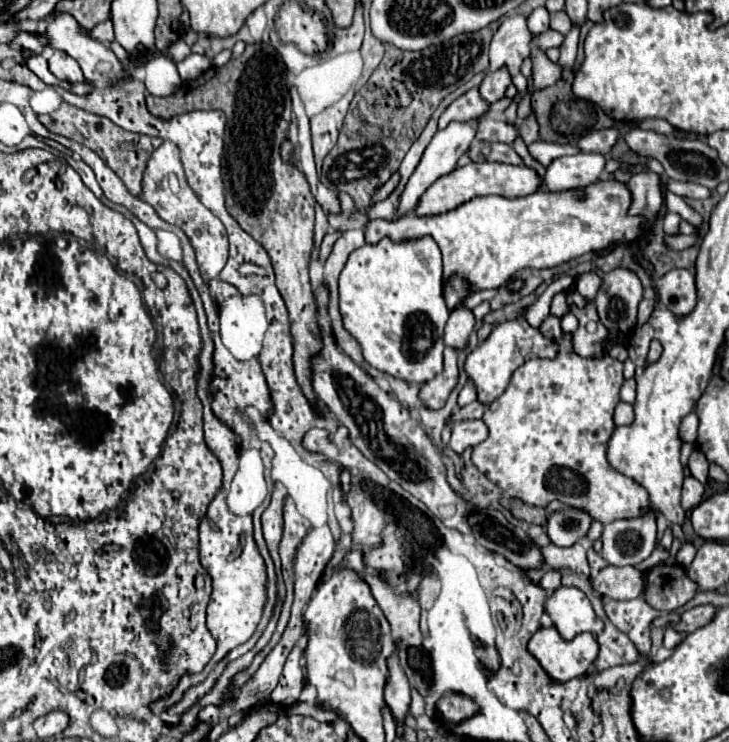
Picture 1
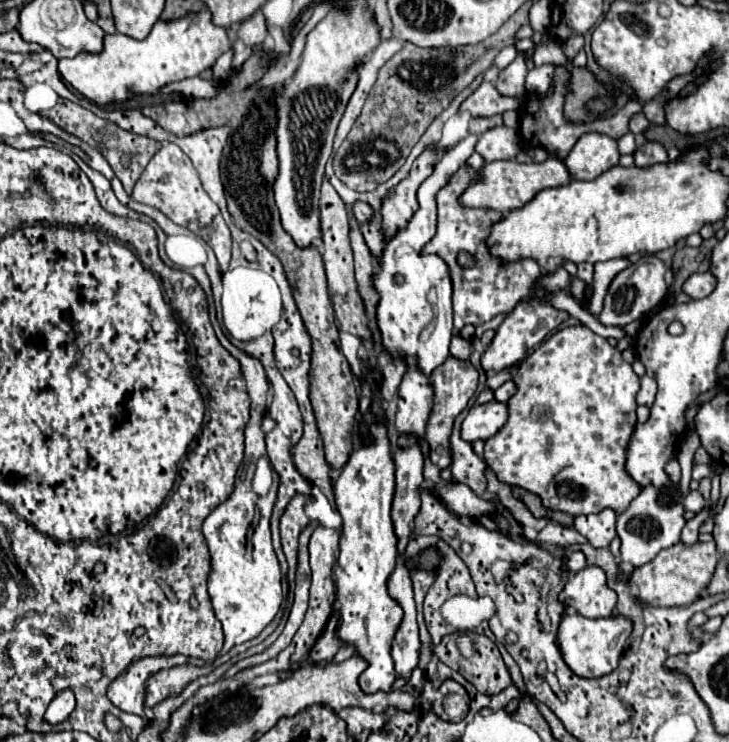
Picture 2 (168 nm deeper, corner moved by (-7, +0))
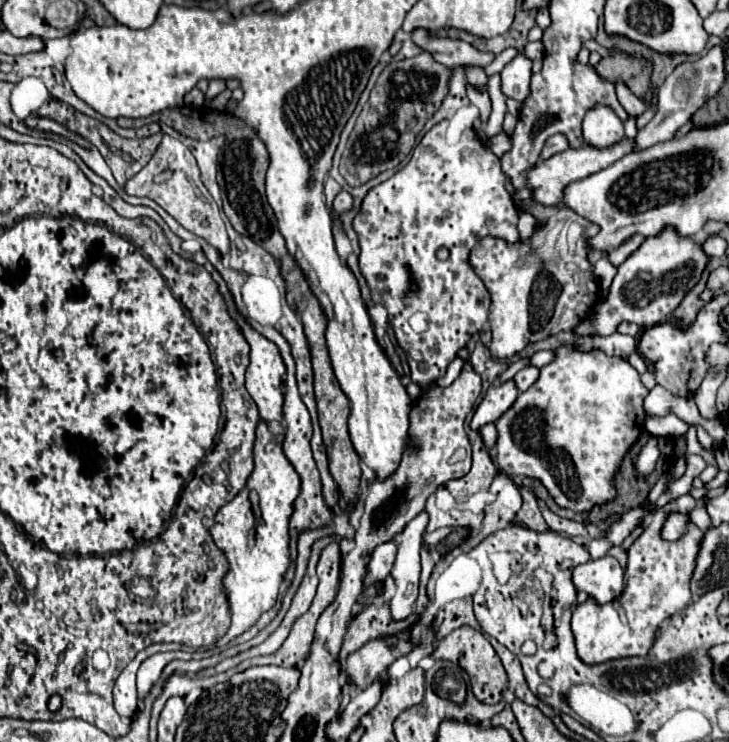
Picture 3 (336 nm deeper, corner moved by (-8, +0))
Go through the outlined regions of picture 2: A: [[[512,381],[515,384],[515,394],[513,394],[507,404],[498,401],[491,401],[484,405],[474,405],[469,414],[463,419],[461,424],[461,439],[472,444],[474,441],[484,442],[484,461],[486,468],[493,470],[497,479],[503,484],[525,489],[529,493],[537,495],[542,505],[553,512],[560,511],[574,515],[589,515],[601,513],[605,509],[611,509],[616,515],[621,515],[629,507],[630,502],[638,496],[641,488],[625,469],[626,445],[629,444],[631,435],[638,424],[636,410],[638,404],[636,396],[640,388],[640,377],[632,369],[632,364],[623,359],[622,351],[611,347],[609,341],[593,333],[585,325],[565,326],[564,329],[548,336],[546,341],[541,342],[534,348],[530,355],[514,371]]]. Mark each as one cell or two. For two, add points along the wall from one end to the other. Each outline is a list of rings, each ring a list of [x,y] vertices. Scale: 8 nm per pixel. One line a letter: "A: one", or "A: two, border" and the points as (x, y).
A: two, border (506, 404), (507, 417), (504, 424), (495, 434), (483, 441)

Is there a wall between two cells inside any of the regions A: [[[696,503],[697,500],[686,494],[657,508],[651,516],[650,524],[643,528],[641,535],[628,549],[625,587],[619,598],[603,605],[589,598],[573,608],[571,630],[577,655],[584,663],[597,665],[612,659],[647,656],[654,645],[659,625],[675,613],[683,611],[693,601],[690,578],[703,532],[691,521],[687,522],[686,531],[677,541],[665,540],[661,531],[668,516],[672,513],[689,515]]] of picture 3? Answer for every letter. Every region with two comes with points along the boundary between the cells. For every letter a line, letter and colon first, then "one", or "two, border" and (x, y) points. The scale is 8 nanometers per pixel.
A: one

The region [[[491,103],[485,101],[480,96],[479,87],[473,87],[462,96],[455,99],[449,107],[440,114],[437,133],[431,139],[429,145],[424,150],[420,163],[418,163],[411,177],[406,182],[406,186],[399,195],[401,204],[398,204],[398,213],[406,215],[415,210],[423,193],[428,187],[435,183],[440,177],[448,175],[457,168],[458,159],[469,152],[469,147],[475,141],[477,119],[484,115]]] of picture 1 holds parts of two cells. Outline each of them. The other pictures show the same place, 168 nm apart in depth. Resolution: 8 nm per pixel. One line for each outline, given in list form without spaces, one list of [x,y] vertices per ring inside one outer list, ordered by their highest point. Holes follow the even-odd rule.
[[[473,87],[462,96],[455,99],[449,107],[440,114],[438,128],[445,129],[453,122],[477,120],[484,115],[491,103],[480,96],[479,87]]]
[[[477,120],[465,122],[453,122],[448,124],[445,129],[437,130],[429,145],[424,150],[420,163],[418,163],[411,177],[406,182],[406,186],[399,195],[401,204],[398,204],[398,213],[406,215],[415,210],[418,206],[423,193],[428,187],[435,183],[440,177],[448,175],[453,169],[457,168],[458,159],[469,152],[469,147],[475,141]]]

